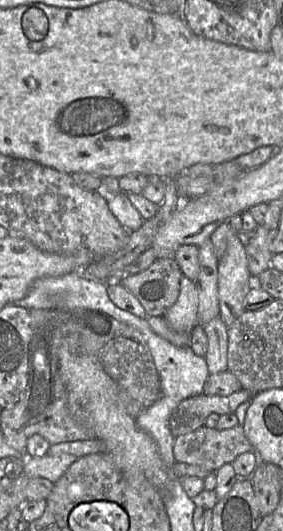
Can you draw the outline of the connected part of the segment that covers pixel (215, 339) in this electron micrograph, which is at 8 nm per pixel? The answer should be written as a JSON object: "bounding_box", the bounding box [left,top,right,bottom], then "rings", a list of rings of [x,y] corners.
{"bounding_box":[203,316,228,374],"rings":[[[220,316],[215,317],[203,326],[208,340],[205,356],[209,374],[227,371],[228,335],[227,326]]]}

